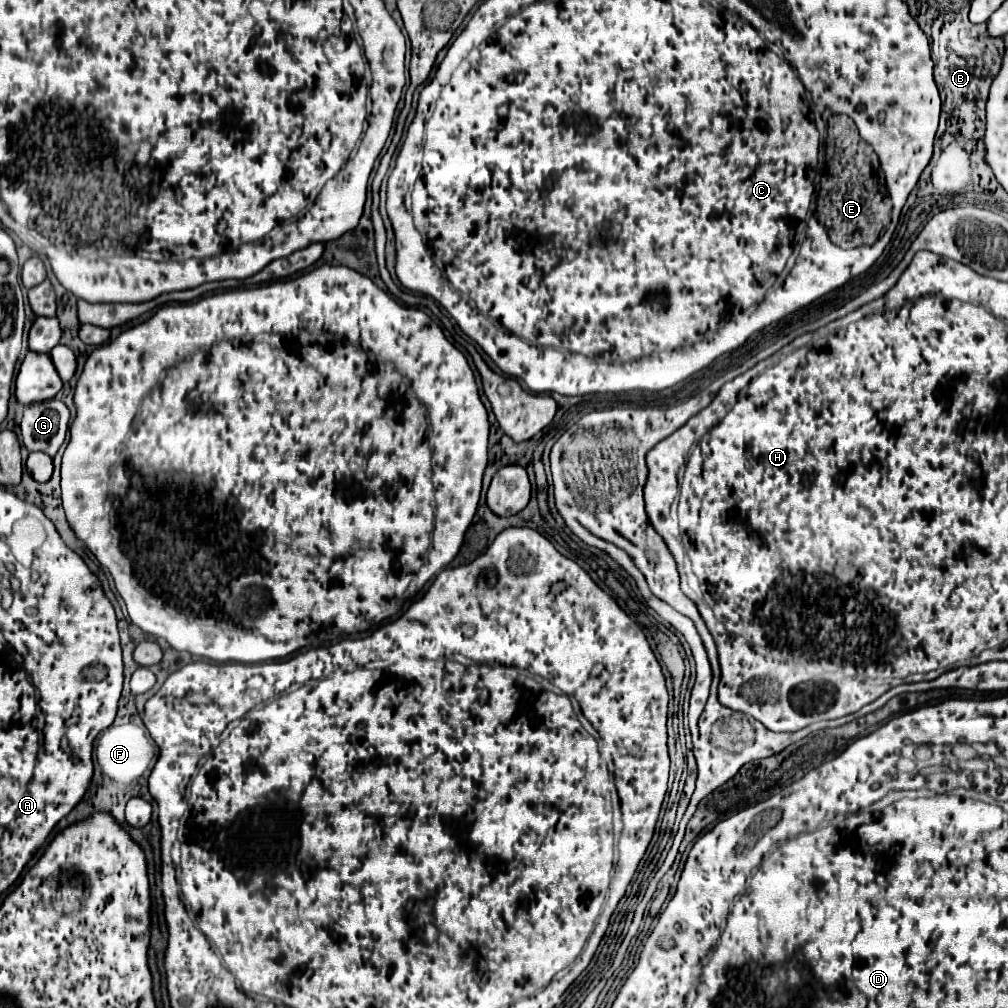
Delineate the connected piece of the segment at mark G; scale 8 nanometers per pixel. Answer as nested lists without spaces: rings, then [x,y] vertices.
[[[53,398],[27,406],[21,420],[21,438],[29,452],[45,452],[51,458],[61,448],[69,428],[69,408]]]

